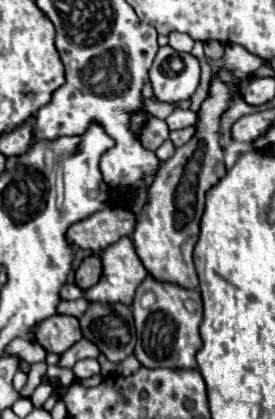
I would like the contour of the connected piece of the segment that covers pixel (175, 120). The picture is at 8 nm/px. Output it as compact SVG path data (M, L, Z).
M175 110L165 121L170 131L183 129L197 122L197 114L191 110Z

